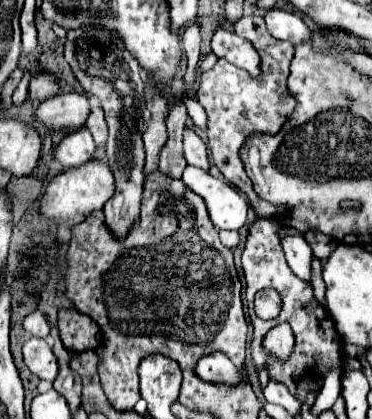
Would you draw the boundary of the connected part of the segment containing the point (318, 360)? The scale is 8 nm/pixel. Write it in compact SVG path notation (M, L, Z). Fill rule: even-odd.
M257 219L251 227L249 227L249 239L245 243L245 251L243 251L243 271L245 271L245 281L247 281L247 309L251 315L251 323L255 329L255 339L251 345L251 355L253 355L253 363L257 365L257 369L261 369L261 365L269 365L269 377L285 383L289 387L289 391L299 399L305 401L309 391L319 391L321 387L313 387L313 383L321 383L323 377L327 375L327 367L329 365L339 365L341 363L341 339L335 331L335 325L331 323L331 317L325 313L325 307L315 299L313 295L313 287L305 281L301 281L299 277L295 277L295 273L289 269L287 261L285 261L285 253L281 247L281 237L279 237L279 229L281 223L277 223L277 219ZM265 287L275 287L281 297L283 297L283 307L277 319L273 321L263 321L255 315L253 309L253 299L255 293L259 289ZM287 321L293 329L293 337L295 337L295 345L293 351L289 355L287 361L269 357L263 349L263 339L267 335L267 331L279 323Z

